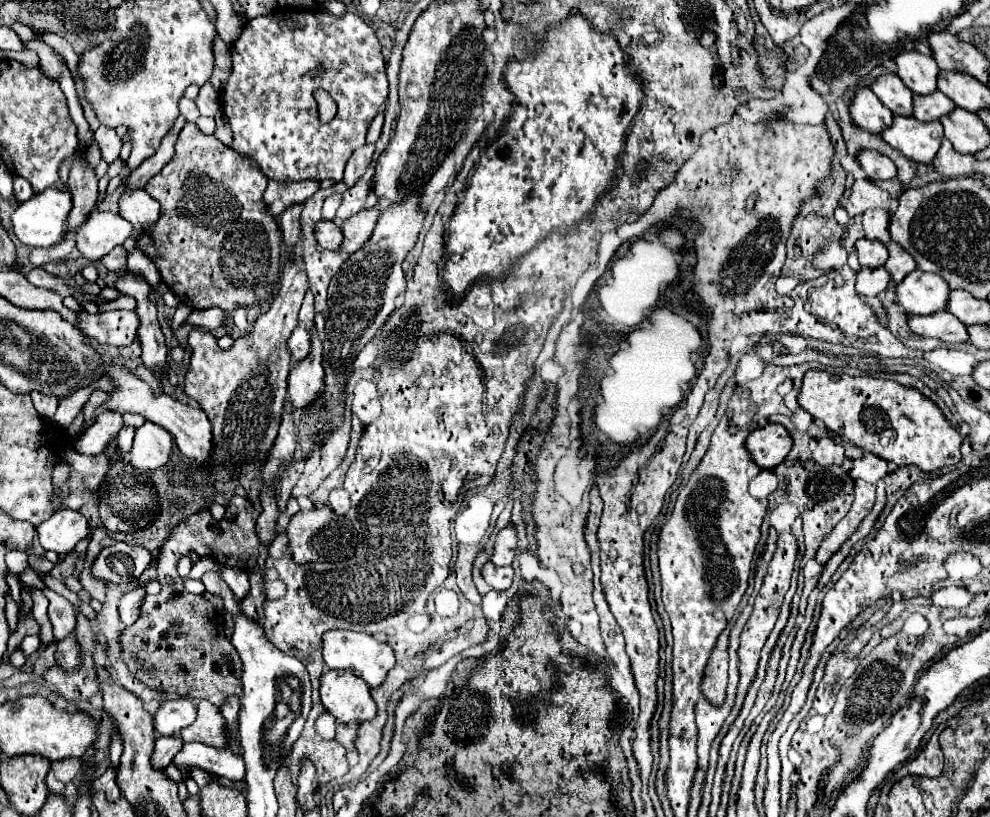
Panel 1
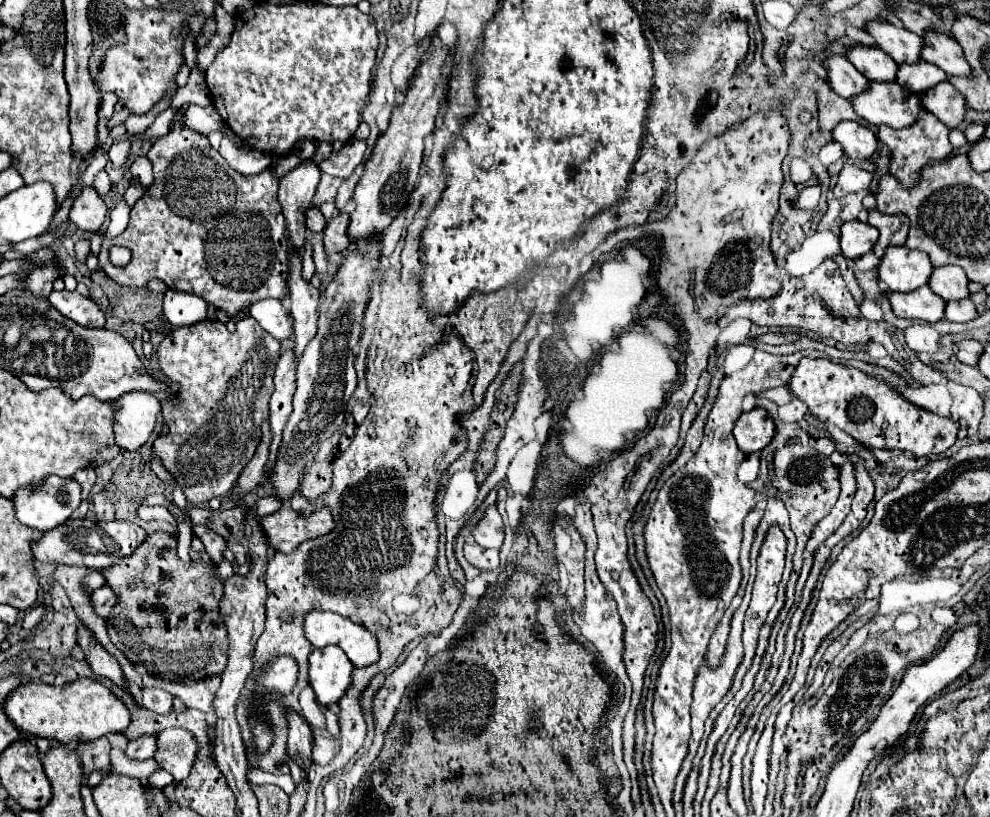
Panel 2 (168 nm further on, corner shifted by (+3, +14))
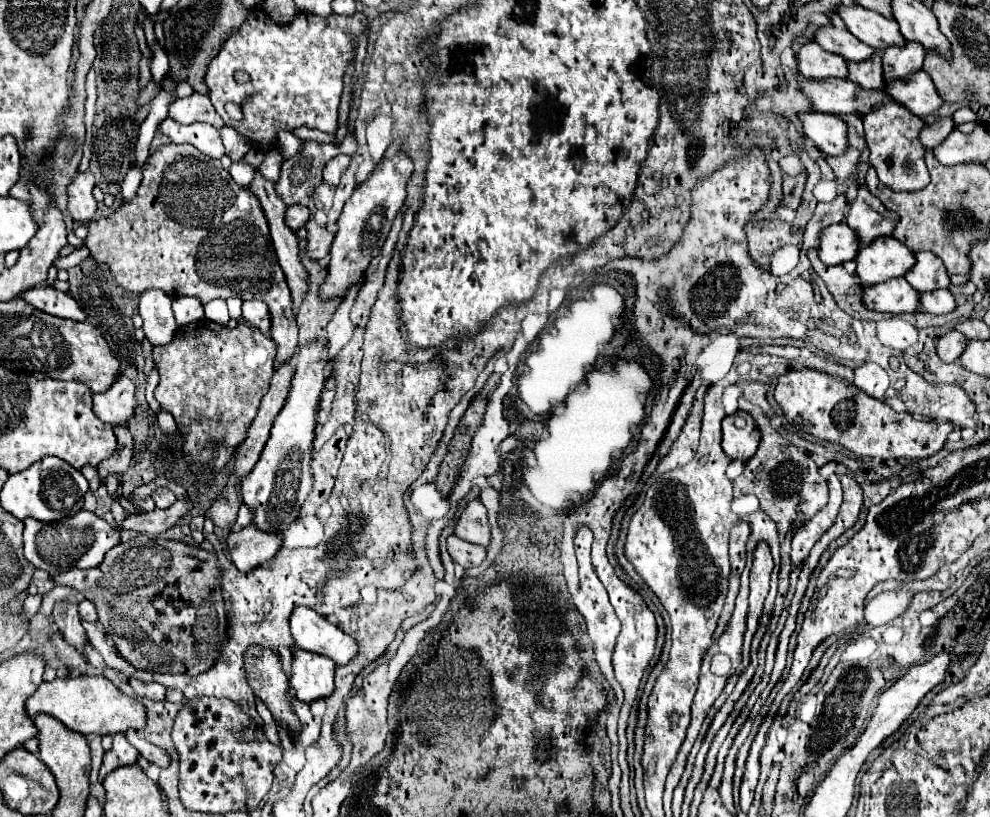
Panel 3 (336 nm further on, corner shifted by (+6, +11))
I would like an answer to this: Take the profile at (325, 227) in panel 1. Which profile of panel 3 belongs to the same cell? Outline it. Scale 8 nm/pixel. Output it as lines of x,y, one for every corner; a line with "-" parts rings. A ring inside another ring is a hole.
292,204
292,206
286,208
286,224
294,232
300,230
308,222
308,218
310,218
310,210
306,206
302,206
302,204

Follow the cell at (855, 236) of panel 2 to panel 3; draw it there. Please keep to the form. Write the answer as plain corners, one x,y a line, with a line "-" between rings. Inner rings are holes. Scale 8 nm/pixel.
844,222
826,226
820,232
818,240
820,240
818,256
826,266
834,266
834,264
842,264
846,260
854,260
858,248
860,248
858,238
854,236
854,232

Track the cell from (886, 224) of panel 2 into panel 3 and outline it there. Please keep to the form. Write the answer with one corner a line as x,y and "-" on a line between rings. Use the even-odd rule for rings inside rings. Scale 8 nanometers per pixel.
860,184
856,198
848,204
846,224
856,232
860,244
870,244
878,236
890,236
898,216
870,194
866,184

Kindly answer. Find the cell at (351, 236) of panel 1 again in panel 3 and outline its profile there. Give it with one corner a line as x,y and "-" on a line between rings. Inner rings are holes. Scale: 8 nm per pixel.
314,218
308,220
306,224
308,230
308,244
306,244
306,254
312,260
320,260
328,254
330,246
332,246
332,232
328,232
324,226
318,226
314,222

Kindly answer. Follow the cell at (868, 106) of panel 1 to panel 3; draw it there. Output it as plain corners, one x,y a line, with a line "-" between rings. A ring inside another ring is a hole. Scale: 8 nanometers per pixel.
806,42
798,52
798,74
804,78
846,78
848,68
842,56
826,52
816,42

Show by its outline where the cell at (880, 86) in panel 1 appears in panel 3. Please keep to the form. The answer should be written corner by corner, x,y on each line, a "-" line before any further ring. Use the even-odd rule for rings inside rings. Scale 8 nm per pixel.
834,24
820,26
814,32
814,42
820,44
824,50
834,52
834,54
840,54
844,60
852,60
852,62
868,60
872,56
872,52
874,52
874,48
862,44
848,30
838,28

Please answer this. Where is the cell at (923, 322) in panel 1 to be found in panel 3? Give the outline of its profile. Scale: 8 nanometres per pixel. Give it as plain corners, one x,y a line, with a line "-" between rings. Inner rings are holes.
894,278
882,284
864,286
862,288
862,302
870,310
900,314
900,312
916,312
918,308
918,292
904,280

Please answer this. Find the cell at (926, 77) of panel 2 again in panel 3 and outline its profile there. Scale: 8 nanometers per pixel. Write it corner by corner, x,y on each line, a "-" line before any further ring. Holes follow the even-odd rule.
906,42
902,48
898,46
890,46
882,52
882,66
884,66
884,78
892,80
892,78
904,78
916,70
922,68
926,50
922,48
922,44
914,44
914,42

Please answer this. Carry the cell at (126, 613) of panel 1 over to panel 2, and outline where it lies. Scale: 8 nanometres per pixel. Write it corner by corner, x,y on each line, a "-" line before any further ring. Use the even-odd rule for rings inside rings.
105,585
105,587
95,589
95,591
93,591
93,595
91,595
91,599
93,599
95,613
97,613
97,615
101,615
103,619
105,619
105,617
109,617
109,613
111,613
113,605
117,603
117,595
115,595
115,593
113,593
113,589
109,589
107,585

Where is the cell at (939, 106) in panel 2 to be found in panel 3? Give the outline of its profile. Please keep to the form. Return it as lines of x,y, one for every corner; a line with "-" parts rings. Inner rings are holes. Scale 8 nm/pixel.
924,70
914,72
914,76
906,76
906,80
886,82
886,92
894,96
894,102
902,104
916,116
926,116
942,106
942,100
934,88
934,82

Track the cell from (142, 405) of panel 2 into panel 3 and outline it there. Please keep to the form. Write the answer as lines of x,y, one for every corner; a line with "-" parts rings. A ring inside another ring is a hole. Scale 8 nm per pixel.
118,376
118,380
102,394
94,394
94,412
100,420
114,424
124,424
132,418
136,402
136,388
128,376

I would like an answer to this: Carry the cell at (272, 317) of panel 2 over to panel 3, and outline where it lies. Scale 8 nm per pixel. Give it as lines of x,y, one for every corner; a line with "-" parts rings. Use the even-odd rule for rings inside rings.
250,300
250,302
242,302
242,318
260,328
262,334
270,334
270,312
266,308
266,304
258,302
258,300

